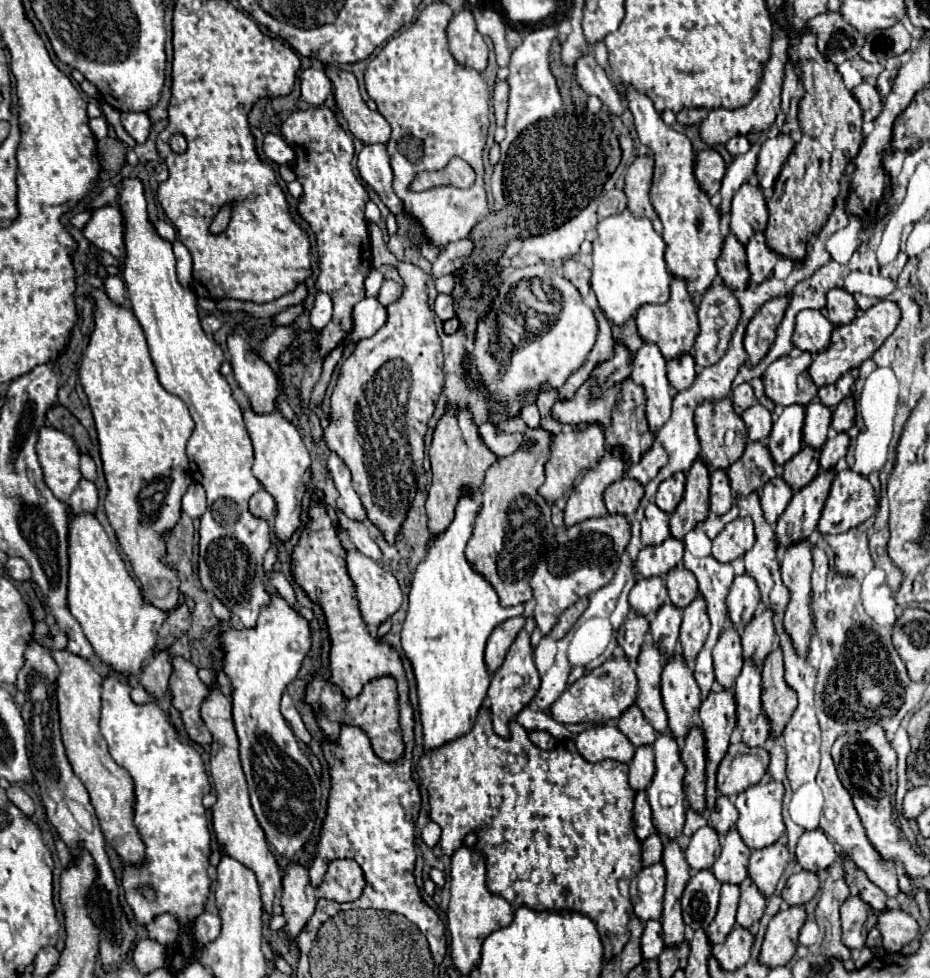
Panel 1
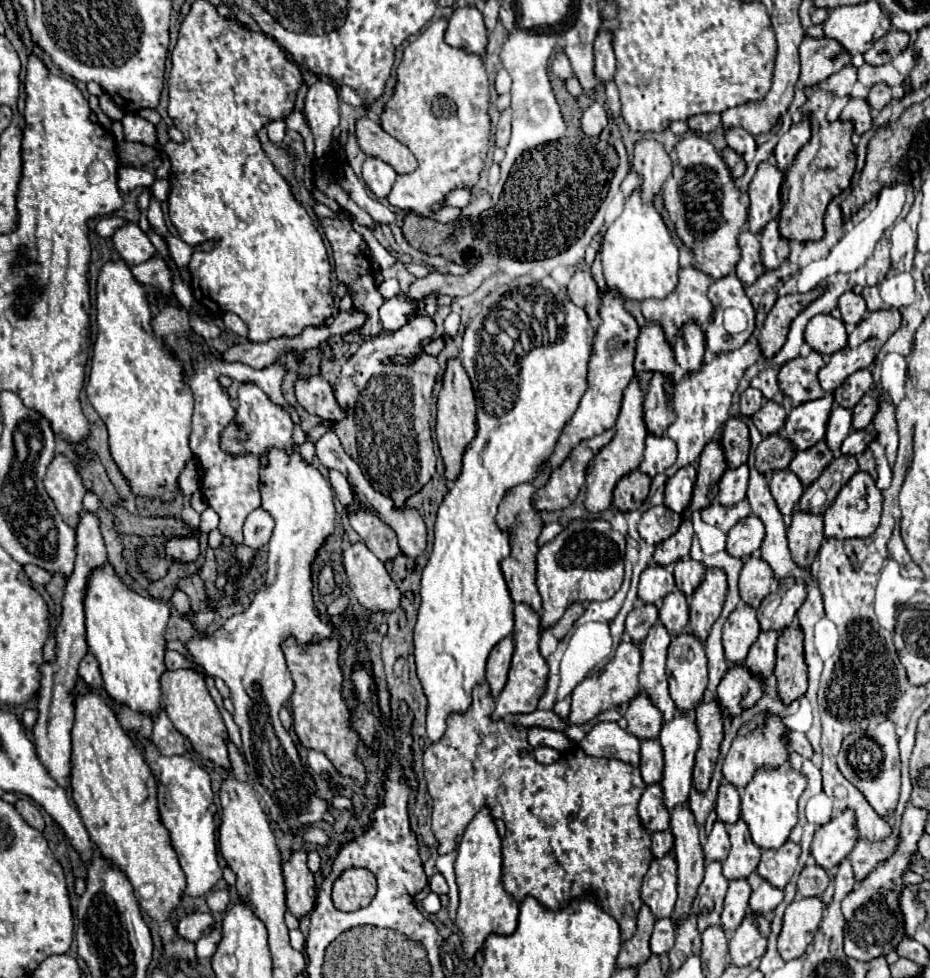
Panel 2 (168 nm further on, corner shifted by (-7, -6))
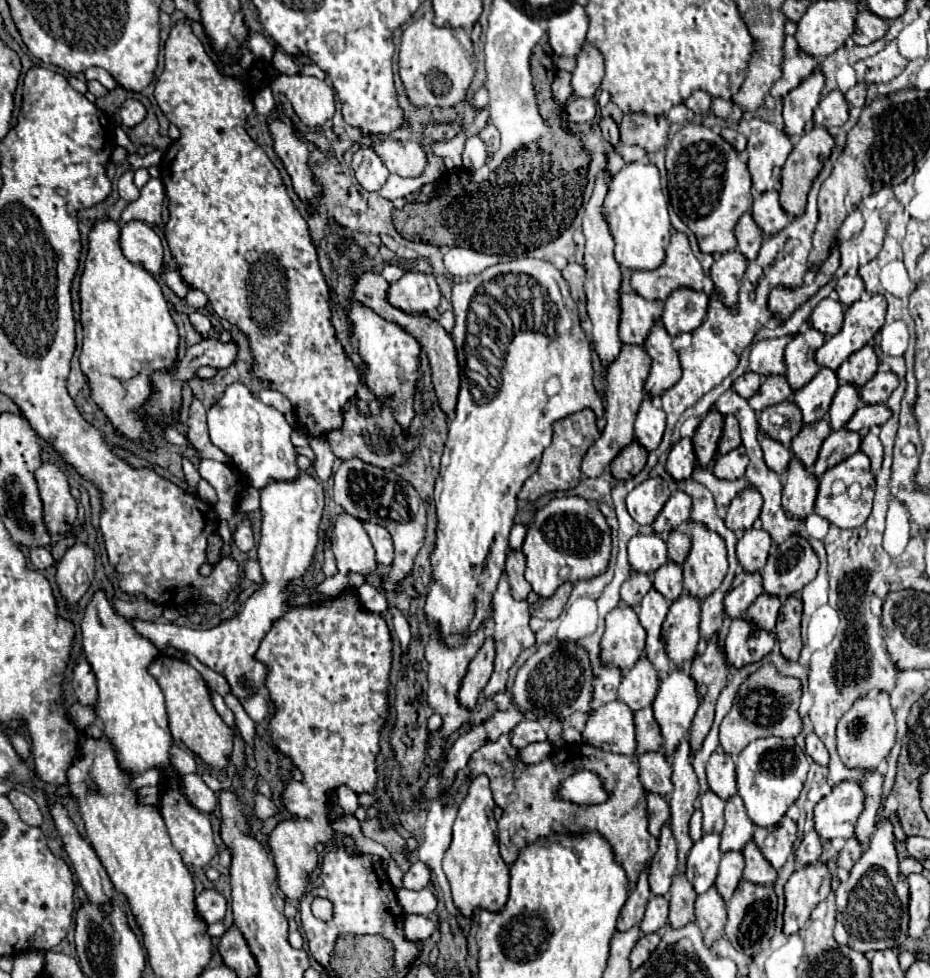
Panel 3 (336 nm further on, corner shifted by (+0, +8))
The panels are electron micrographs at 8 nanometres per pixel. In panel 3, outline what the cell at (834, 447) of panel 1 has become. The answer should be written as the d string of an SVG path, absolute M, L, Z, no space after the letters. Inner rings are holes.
M860 404L860 408L856 410L856 414L848 420L846 428L852 430L852 432L866 432L874 424L876 426L882 426L888 418L890 418L890 410L884 404L878 404L878 406Z

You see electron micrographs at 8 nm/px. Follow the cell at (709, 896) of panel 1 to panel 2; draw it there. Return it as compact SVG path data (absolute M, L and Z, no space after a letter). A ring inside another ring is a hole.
M709 862L705 866L705 878L693 900L693 912L697 914L699 932L709 928L711 924L719 924L725 894L727 880L721 874L721 862Z

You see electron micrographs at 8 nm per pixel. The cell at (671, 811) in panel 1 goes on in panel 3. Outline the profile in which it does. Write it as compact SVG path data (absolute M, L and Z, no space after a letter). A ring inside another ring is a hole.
M672 670L668 678L660 682L654 700L654 718L662 730L666 758L670 758L676 746L688 736L696 710L698 694L694 680L684 670Z

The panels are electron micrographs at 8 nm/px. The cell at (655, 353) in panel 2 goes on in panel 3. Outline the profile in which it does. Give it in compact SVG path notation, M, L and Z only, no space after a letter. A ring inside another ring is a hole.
M622 294L620 298L622 318L620 318L620 340L624 344L642 346L648 338L652 326L662 318L662 302L650 302L638 294Z

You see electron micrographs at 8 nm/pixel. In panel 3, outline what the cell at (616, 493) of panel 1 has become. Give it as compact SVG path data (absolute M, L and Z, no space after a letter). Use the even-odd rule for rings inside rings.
M632 442L612 460L612 476L616 480L632 480L644 468L646 456L648 452L638 442Z

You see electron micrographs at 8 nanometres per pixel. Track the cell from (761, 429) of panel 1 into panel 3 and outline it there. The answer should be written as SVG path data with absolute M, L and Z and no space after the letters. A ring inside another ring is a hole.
M768 376L766 382L760 386L760 390L748 400L748 404L752 410L762 412L768 406L790 400L790 396L792 396L792 390L790 390L784 376Z

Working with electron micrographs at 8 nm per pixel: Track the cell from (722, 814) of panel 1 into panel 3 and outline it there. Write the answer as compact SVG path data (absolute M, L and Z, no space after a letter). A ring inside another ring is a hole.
M720 750L712 754L712 758L706 764L706 776L710 790L714 794L720 794L720 798L728 800L732 798L732 794L736 794L736 772L734 772L732 756Z

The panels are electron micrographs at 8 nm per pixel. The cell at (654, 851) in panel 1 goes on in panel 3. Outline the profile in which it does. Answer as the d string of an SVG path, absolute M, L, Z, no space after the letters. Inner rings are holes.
M650 794L648 796L648 816L650 816L650 834L654 838L660 836L660 828L664 826L664 822L668 822L670 818L670 810L668 810L668 802L662 796Z

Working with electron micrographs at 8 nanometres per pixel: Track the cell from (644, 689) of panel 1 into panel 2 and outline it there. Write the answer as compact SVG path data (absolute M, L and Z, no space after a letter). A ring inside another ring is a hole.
M661 622L653 624L647 638L641 642L643 662L639 682L643 686L643 692L663 712L663 720L671 720L671 716L675 716L675 702L669 696L667 674L665 674L665 658L669 642L671 636Z

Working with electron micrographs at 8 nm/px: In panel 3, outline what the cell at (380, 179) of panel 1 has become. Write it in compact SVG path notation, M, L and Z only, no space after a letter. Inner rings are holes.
M360 148L354 154L352 170L356 180L362 184L362 188L370 192L378 192L390 174L384 162L378 158L378 154L372 148Z

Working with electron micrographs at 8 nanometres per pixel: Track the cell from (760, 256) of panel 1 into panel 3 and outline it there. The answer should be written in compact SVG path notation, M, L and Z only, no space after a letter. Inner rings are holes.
M776 190L764 192L764 194L754 198L752 216L754 216L756 224L760 226L760 230L766 238L768 238L768 234L776 234L776 230L782 230L790 222L788 214L780 208Z

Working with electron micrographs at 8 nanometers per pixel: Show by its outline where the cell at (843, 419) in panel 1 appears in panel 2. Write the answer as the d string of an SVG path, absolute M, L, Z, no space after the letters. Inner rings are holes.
M873 392L865 394L865 396L861 398L861 402L853 408L853 428L855 428L855 430L865 430L865 428L873 422L877 410L879 410L879 400L877 400L877 396L875 396Z

